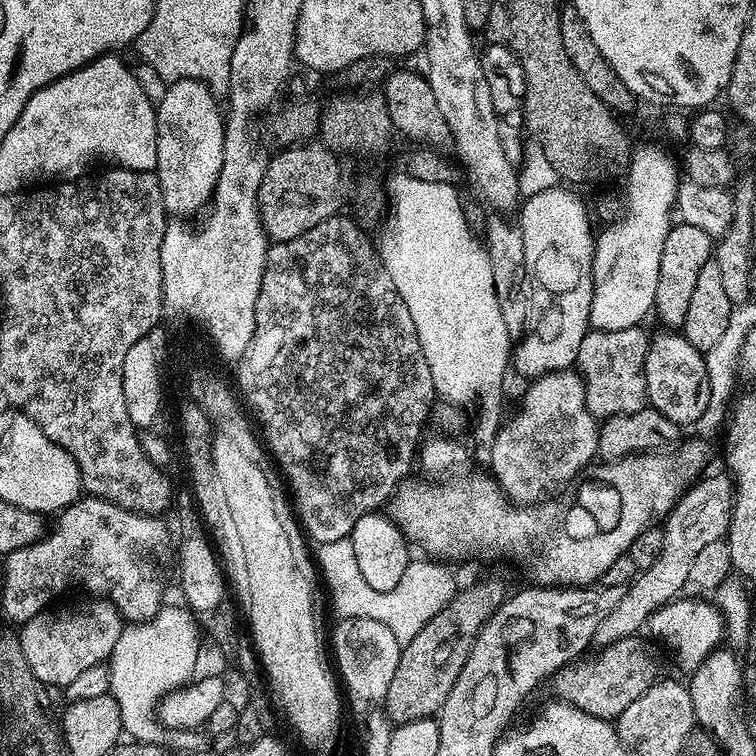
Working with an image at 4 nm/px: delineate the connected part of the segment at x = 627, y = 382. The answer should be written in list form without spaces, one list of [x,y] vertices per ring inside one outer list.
[[[643,327],[626,329],[612,329],[605,332],[589,330],[582,338],[582,346],[578,346],[575,367],[584,379],[586,392],[586,406],[590,414],[597,418],[607,418],[618,414],[632,414],[634,410],[645,407],[648,395],[646,394],[646,350],[648,349],[649,333],[644,333]]]

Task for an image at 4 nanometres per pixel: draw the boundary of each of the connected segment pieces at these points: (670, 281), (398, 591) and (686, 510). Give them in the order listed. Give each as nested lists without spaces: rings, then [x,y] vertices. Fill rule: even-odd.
[[[683,222],[671,225],[666,234],[666,242],[662,242],[662,258],[658,262],[658,294],[654,294],[654,316],[661,320],[663,327],[668,330],[680,330],[684,327],[686,309],[690,306],[690,294],[694,294],[694,285],[698,282],[698,273],[702,266],[714,256],[714,240],[706,234],[706,230],[700,230],[698,226],[690,226]]]
[[[349,539],[338,542],[326,542],[315,549],[319,575],[328,583],[328,592],[332,595],[332,608],[337,612],[340,620],[354,618],[370,618],[374,622],[382,622],[398,638],[400,645],[410,642],[438,610],[442,610],[452,601],[458,591],[456,580],[447,572],[443,563],[432,558],[413,559],[406,566],[405,573],[399,579],[398,586],[389,593],[379,593],[378,590],[368,588],[366,581],[359,573],[355,561],[354,546]]]
[[[724,470],[707,476],[697,480],[668,513],[662,524],[662,550],[656,555],[656,561],[624,588],[618,606],[614,606],[614,610],[610,610],[610,614],[606,614],[602,622],[598,622],[598,630],[592,639],[593,645],[613,644],[615,640],[637,635],[641,631],[639,628],[643,629],[648,619],[663,604],[669,604],[683,593],[680,591],[688,584],[690,566],[694,563],[698,550],[702,550],[710,542],[718,542],[727,537],[732,517],[734,481]]]

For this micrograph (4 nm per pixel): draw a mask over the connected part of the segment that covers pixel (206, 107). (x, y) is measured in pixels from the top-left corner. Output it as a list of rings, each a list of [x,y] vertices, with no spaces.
[[[174,80],[167,85],[162,99],[155,103],[158,158],[154,171],[164,195],[164,210],[169,217],[188,218],[195,208],[203,209],[211,201],[218,176],[222,174],[226,116],[222,111],[221,101],[219,104],[216,96],[217,93],[203,80]]]

